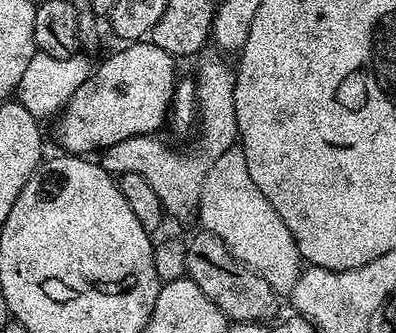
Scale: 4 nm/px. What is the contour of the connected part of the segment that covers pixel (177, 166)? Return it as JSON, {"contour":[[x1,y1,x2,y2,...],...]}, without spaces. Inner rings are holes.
{"contour":[[214,53,211,59,206,59,198,67,198,75,194,79,196,85,196,97,198,98,198,117,196,120,198,148,195,151,177,151,166,143,161,143,158,137,135,138,119,141,116,145,103,150,100,155,100,162,104,170,111,173,119,169,125,169,132,173,140,173,148,185,152,185,156,197,160,197,160,205,165,209,167,216,179,221,185,219,193,220,198,214,200,205,200,193,204,189,204,177,208,177,208,169,212,169,212,161,220,157,220,153,227,151,229,147,238,143,238,126,236,125,236,101,234,100,234,73,235,68,230,67,222,59,223,56]]}

